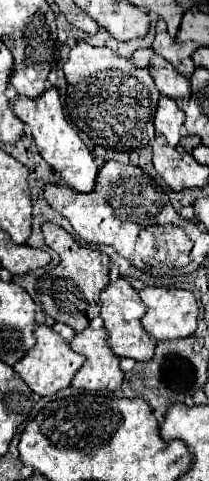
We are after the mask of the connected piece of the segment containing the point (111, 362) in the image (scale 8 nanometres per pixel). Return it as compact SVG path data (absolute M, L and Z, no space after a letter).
M85 328L71 342L71 348L83 354L87 360L75 374L73 386L91 392L115 392L123 384L123 372L119 368L119 356L109 348L109 336L105 328Z

